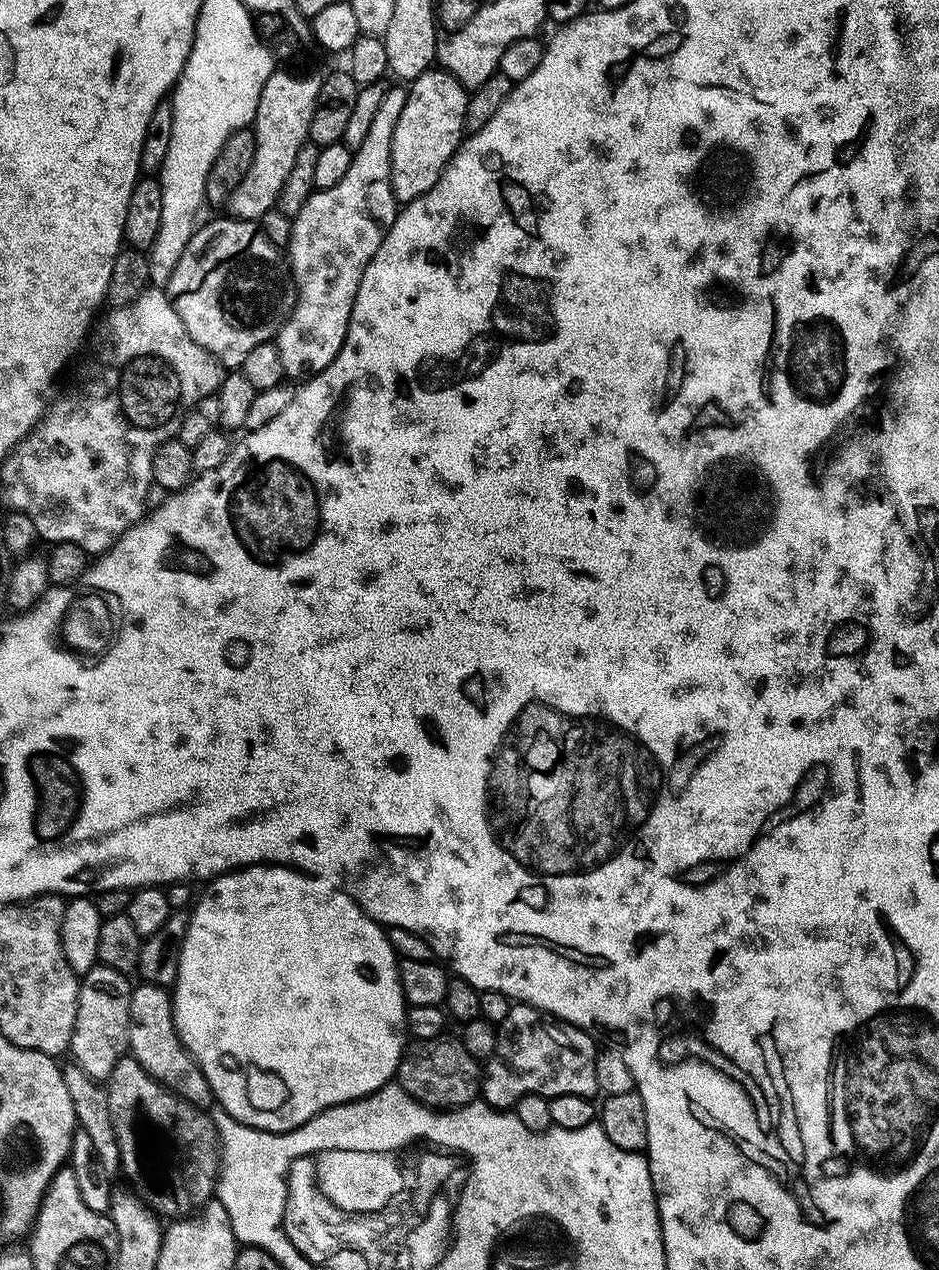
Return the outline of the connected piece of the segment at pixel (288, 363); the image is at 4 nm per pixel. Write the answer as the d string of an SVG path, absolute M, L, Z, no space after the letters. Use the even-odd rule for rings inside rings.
M385 91L382 106L370 126L370 134L366 134L366 142L353 155L350 174L346 174L346 178L342 178L338 186L313 192L305 209L294 220L290 271L298 289L298 299L278 337L284 375L293 381L304 382L322 374L338 358L348 337L352 311L356 305L358 290L362 286L366 266L370 266L370 262L382 246L386 233L394 226L398 215L398 201L392 189L394 132L398 130L398 121L402 118L402 110L406 110L407 101L407 91Z

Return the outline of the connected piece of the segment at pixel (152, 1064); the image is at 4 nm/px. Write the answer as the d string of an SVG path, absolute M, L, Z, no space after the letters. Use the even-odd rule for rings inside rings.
M145 983L133 987L130 1018L132 1029L128 1039L131 1055L136 1055L136 1060L140 1063L137 1065L152 1078L178 1075L180 1067L186 1062L189 1063L190 1057L188 1051L184 1049L179 1034L176 1033L176 1019L169 989Z

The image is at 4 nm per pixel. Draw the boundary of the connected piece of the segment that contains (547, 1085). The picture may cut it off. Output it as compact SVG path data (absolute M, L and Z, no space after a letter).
M513 1003L506 1022L499 1025L496 1055L487 1061L486 1075L482 1080L485 1093L494 1091L496 1084L500 1087L496 1092L496 1097L491 1097L492 1107L508 1110L517 1105L524 1096L532 1095L547 1098L564 1095L595 1097L600 1092L600 1083L596 1069L598 1053L596 1053L596 1044L592 1040L595 1039L589 1033L576 1028L573 1024L567 1024L565 1020L560 1020L557 1016L551 1016L549 1012L535 1008L532 1004Z

